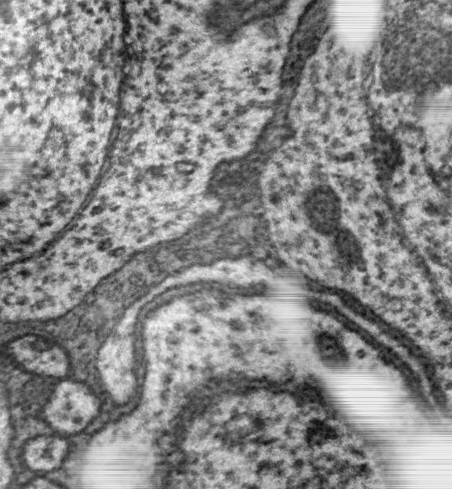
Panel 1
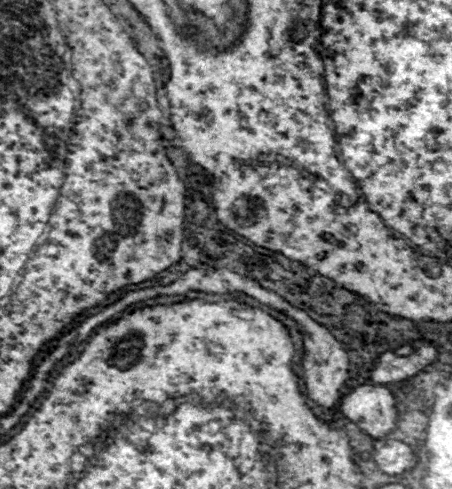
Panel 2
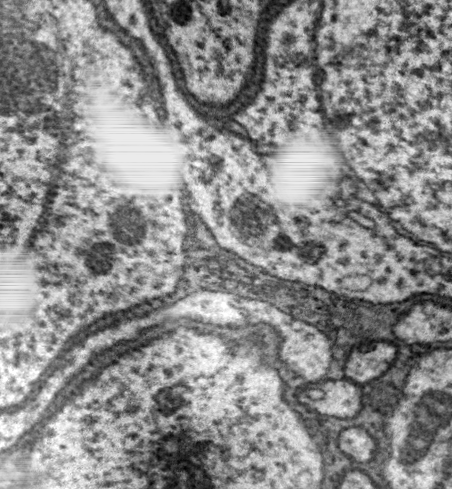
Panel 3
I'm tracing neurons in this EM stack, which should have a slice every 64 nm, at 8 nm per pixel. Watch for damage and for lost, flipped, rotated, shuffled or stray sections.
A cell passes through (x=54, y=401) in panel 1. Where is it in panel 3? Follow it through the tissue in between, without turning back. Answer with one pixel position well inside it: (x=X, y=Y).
(x=344, y=400)

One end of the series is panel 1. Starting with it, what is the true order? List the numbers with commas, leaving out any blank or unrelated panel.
1, 2, 3

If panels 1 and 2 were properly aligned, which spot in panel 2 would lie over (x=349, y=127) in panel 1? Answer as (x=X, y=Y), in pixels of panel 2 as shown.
(x=96, y=130)

